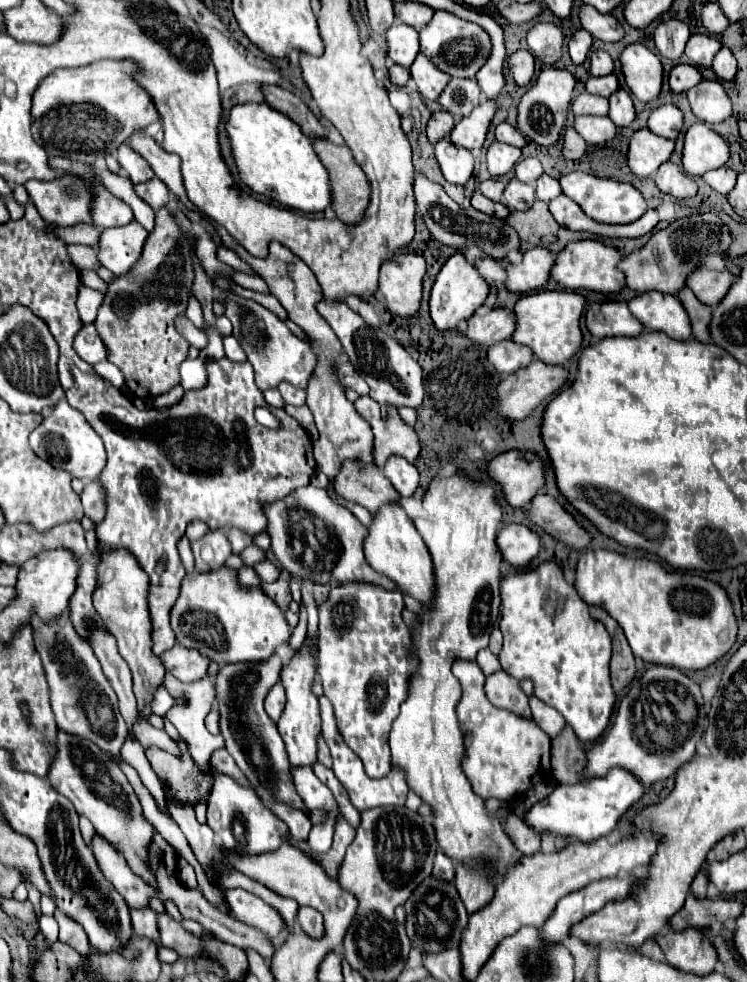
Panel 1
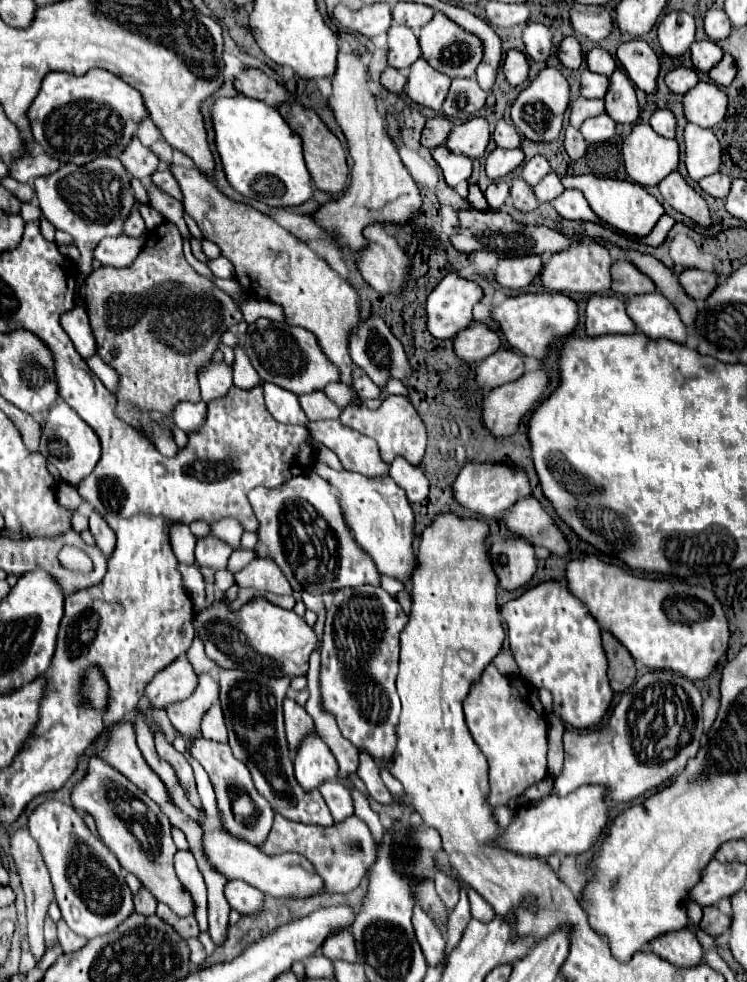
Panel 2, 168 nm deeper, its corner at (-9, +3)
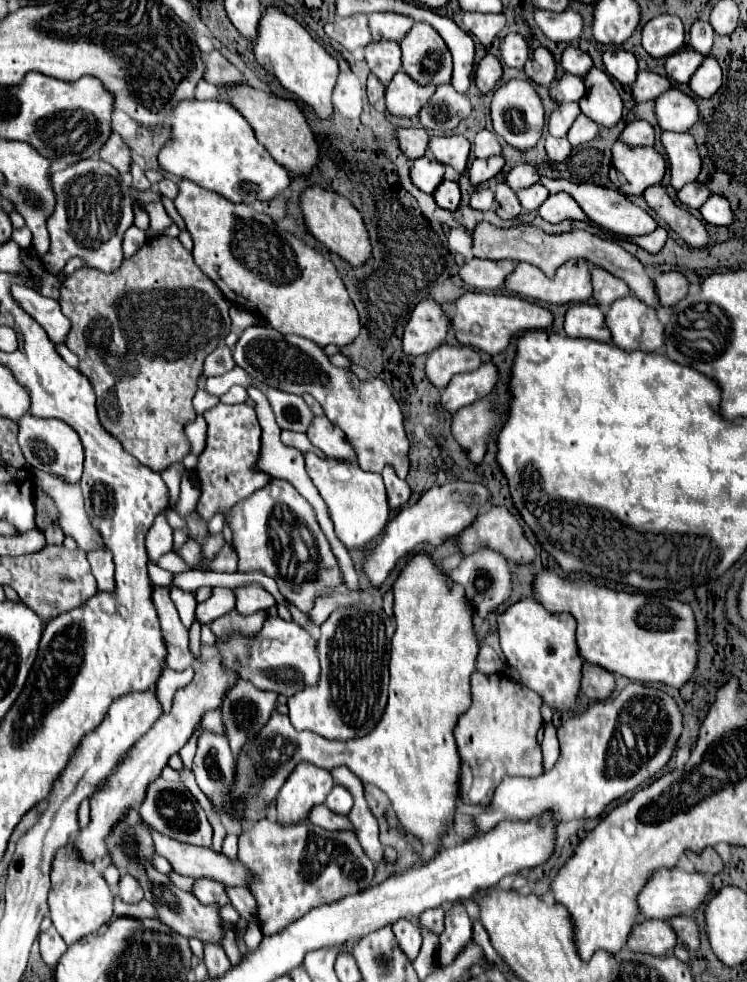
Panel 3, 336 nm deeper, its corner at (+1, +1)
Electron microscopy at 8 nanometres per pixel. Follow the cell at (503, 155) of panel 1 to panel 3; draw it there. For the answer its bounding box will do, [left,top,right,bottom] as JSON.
[469,155,505,185]

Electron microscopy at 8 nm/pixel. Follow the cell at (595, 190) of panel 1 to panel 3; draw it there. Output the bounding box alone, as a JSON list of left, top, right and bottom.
[541,177,657,237]

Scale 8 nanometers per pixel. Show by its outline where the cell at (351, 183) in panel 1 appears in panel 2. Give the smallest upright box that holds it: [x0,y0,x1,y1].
[279,103,349,195]

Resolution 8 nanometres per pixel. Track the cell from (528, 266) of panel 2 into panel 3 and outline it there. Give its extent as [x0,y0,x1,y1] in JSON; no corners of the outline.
[459,259,513,291]

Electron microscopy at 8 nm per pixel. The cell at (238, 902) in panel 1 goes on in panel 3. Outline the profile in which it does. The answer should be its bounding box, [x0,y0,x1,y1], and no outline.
[191,879,229,905]

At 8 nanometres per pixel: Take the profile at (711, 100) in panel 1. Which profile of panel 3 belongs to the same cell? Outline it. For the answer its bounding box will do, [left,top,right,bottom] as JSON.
[655,89,699,131]

